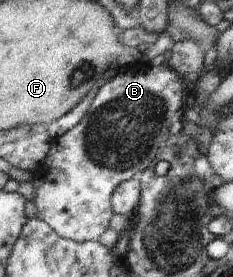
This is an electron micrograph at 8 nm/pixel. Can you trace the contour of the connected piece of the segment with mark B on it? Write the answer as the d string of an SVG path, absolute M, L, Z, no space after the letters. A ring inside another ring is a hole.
M148 62L119 69L117 75L102 85L91 100L85 117L69 131L53 137L49 155L43 160L44 183L36 190L36 217L48 223L60 236L76 242L98 240L109 228L114 213L113 192L125 180L145 171L157 160L161 143L171 133L177 111L183 110L185 81L178 71L165 62L151 66Z

